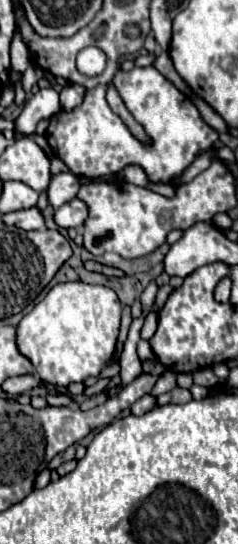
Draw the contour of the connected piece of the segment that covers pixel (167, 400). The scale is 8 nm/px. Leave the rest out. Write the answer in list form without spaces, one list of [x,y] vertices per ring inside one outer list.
[[[175,388],[167,394],[161,394],[157,396],[157,406],[165,406],[165,404],[185,404],[191,400],[191,394],[189,390],[183,390],[183,388]]]

